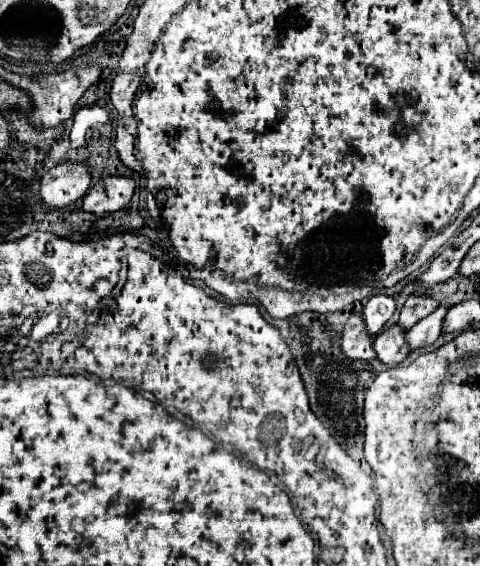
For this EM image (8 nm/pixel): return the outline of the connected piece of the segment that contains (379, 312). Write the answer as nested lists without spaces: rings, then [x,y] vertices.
[[[377,294],[373,298],[369,298],[369,302],[365,304],[365,308],[361,310],[367,334],[371,338],[375,338],[377,334],[381,334],[381,328],[389,322],[389,318],[395,312],[395,300],[391,296],[383,296]]]

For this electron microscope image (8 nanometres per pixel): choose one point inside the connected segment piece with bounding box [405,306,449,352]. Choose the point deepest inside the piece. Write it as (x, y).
(426, 333)

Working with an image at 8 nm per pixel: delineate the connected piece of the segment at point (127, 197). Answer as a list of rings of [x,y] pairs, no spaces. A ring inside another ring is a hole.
[[[109,176],[99,180],[83,198],[83,210],[95,216],[107,216],[123,210],[133,198],[135,182],[127,176]]]

